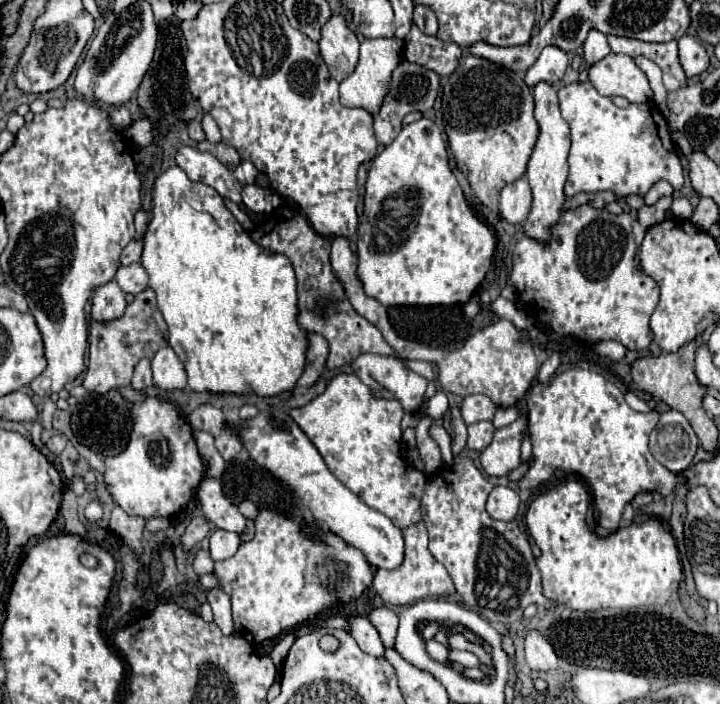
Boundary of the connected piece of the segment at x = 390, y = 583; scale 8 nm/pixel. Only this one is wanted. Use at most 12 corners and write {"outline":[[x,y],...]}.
{"outline":[[420,520],[404,530],[404,564],[378,570],[374,590],[390,604],[452,594]]}

